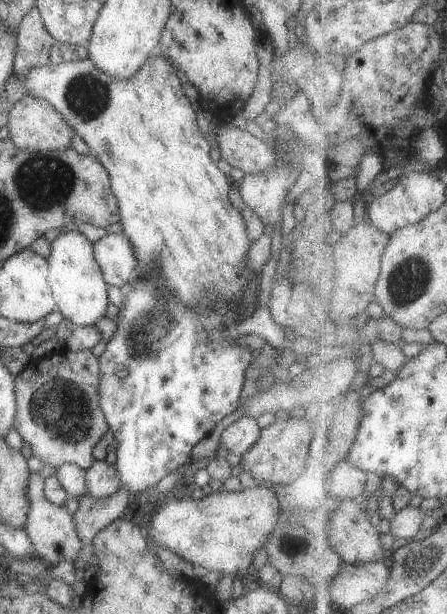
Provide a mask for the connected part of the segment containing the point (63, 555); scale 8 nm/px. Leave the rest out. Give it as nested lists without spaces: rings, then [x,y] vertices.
[[[38,472],[29,473],[27,486],[25,487],[29,510],[23,528],[32,544],[34,555],[38,558],[42,557],[44,563],[51,567],[61,561],[66,561],[66,559],[75,560],[83,545],[76,533],[73,517],[66,508],[63,505],[54,505],[44,497],[44,484],[45,479]]]

